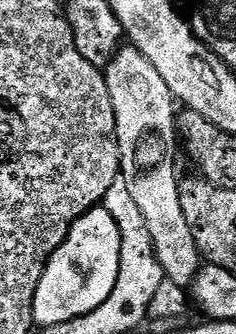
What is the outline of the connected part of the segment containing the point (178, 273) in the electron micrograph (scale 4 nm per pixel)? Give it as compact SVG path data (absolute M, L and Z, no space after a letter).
M119 48L104 75L116 114L116 138L122 159L120 174L130 183L132 197L147 220L155 256L165 272L165 279L183 286L193 285L200 267L200 253L180 206L180 175L174 161L178 148L180 152L175 96L156 71L155 61L141 48Z

